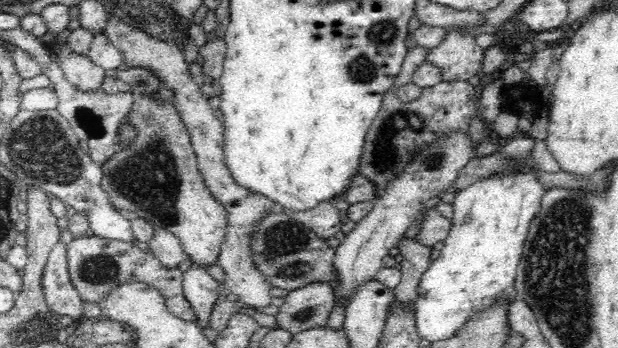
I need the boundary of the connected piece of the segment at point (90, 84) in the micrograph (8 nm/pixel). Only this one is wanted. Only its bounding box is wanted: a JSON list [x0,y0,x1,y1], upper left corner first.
[59,45,105,91]

